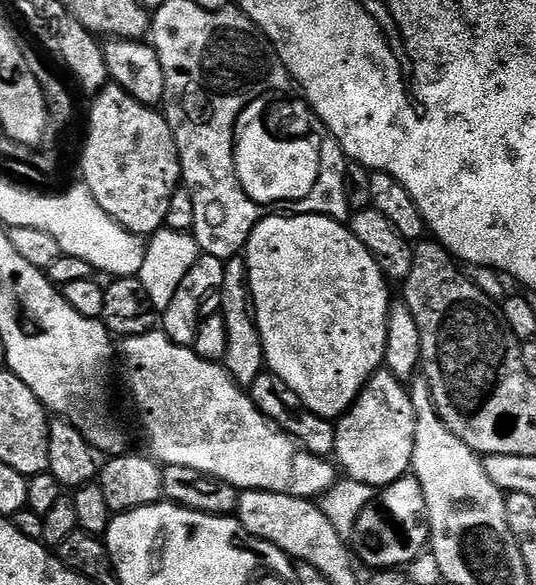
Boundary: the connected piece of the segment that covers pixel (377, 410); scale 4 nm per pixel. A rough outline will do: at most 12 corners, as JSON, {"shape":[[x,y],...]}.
{"shape":[[375,372],[338,417],[333,455],[381,490],[411,471],[407,385]]}

